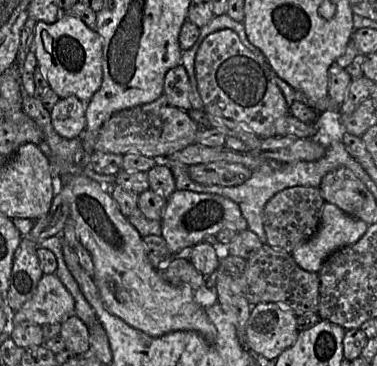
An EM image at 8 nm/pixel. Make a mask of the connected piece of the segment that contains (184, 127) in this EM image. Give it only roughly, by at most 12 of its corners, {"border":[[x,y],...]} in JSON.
{"border":[[163,94],[112,115],[94,152],[162,160],[200,129]]}

